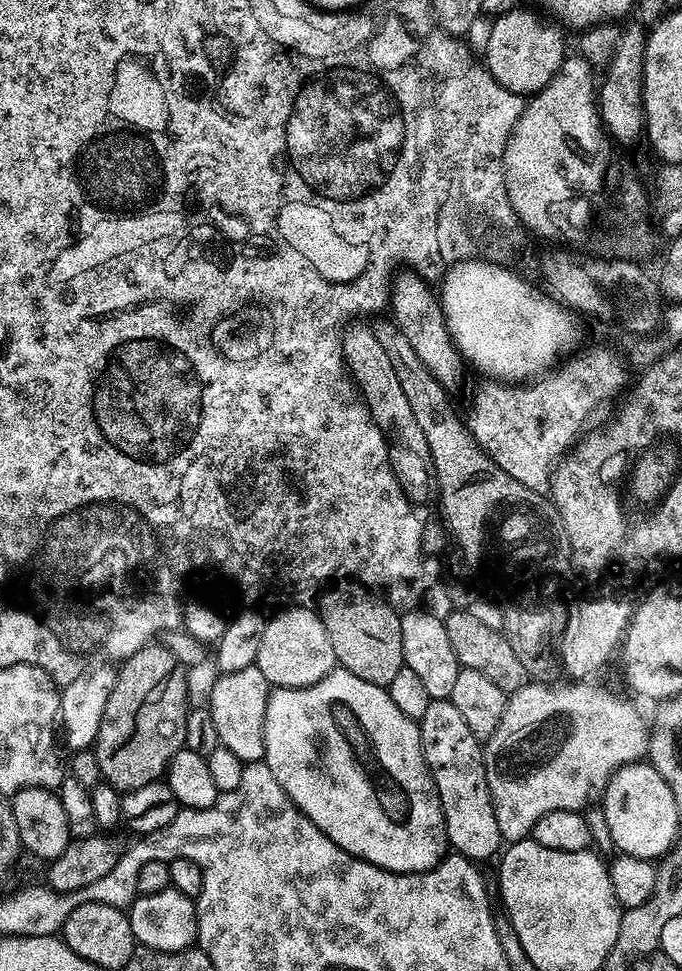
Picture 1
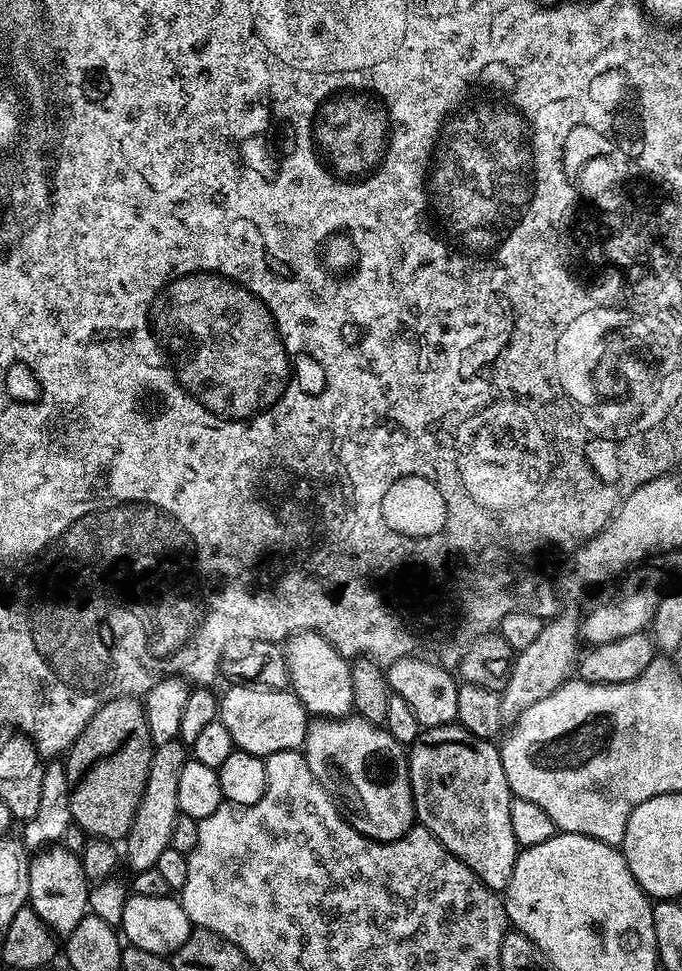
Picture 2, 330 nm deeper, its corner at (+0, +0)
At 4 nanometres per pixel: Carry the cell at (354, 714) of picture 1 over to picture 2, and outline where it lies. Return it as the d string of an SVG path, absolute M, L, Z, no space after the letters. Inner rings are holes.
M355 714L347 718L326 718L309 723L303 751L308 757L314 778L318 778L322 787L335 797L348 823L354 825L363 836L381 842L399 840L413 827L414 809L406 748L389 734L387 728L366 722Z

